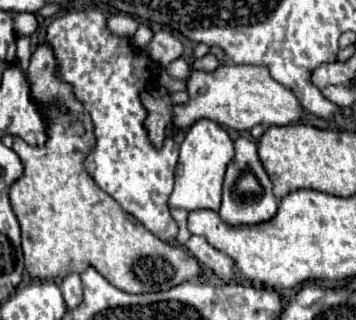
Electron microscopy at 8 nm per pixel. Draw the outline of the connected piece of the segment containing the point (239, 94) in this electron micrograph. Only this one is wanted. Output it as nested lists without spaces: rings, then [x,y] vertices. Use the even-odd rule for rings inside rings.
[[[183,58],[173,60],[167,66],[169,76],[177,80],[187,80],[187,92],[191,96],[189,102],[175,106],[173,126],[179,130],[187,130],[197,120],[213,120],[221,126],[229,126],[233,130],[251,130],[257,124],[267,126],[289,126],[293,122],[305,122],[315,128],[329,128],[329,122],[307,112],[293,90],[275,82],[265,66],[249,66],[249,64],[225,64],[215,72],[199,72],[191,70]]]

